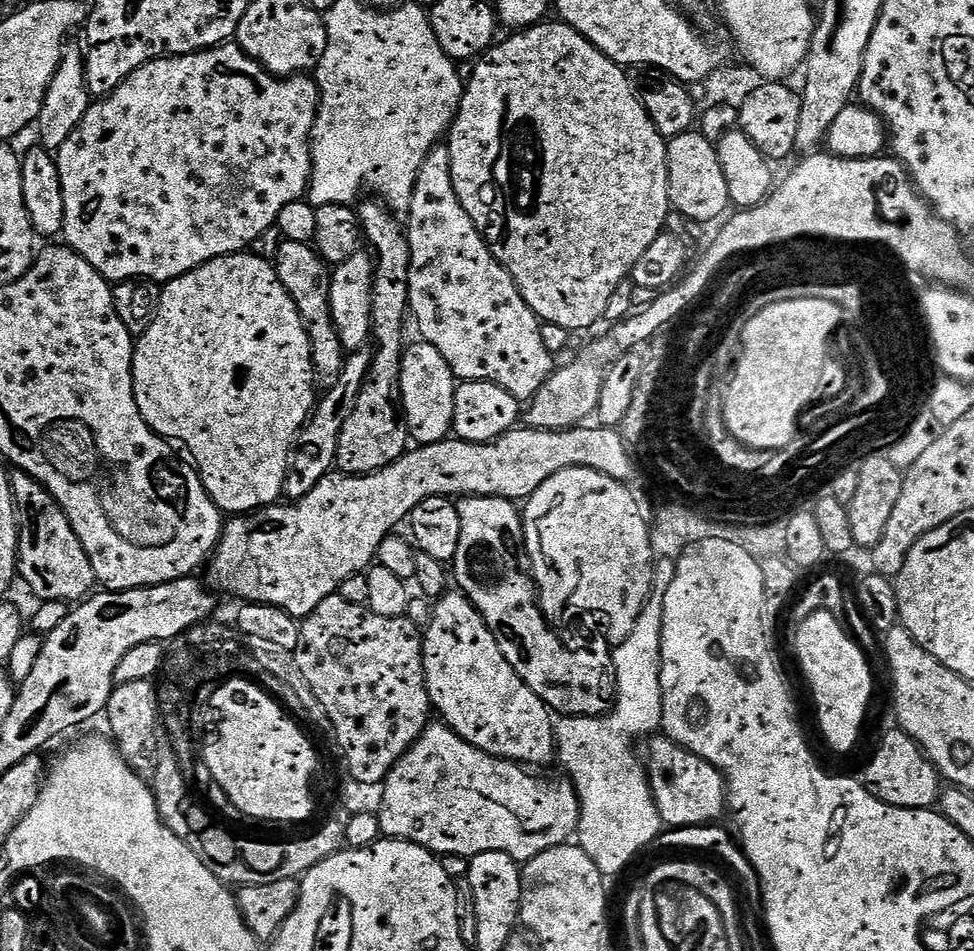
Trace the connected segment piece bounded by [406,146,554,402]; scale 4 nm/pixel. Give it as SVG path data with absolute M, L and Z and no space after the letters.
M447 147L432 148L426 162L422 162L422 170L418 170L412 201L406 213L406 231L410 246L408 306L411 319L416 319L417 330L424 335L421 336L423 343L434 346L434 350L446 358L457 381L494 382L502 386L502 390L514 394L516 400L531 402L553 374L554 353L546 350L542 343L540 317L530 310L514 278L500 265L498 258L494 258L478 226L474 226L474 218L470 218L462 202L458 202Z

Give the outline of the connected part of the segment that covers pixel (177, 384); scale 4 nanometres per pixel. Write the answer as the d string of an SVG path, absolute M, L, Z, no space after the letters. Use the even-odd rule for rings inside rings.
M251 254L219 256L178 278L167 281L163 289L164 293L158 306L158 318L154 318L154 326L150 326L146 334L139 336L132 349L134 398L138 402L142 418L165 440L175 442L177 445L185 444L188 447L187 455L198 469L204 489L208 491L221 513L247 514L275 505L279 501L276 499L281 499L284 491L284 473L288 467L288 453L292 451L292 443L312 415L312 409L316 407L318 399L316 375L312 369L310 338L298 314L298 306L294 306L286 286L282 286L275 267L269 261Z

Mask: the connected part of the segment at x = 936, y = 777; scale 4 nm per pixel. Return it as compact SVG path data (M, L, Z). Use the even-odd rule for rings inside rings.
M893 726L884 736L864 777L865 787L880 801L899 808L932 808L942 794L942 777L920 749L916 740Z

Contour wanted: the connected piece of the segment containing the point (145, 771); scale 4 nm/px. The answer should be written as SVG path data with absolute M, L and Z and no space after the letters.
M152 680L116 684L108 699L107 716L114 743L124 756L125 762L143 780L152 781L158 770L160 751L166 747L166 728L162 723L160 703L156 697L156 684Z

